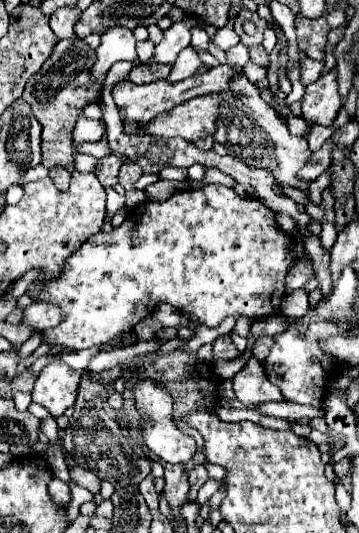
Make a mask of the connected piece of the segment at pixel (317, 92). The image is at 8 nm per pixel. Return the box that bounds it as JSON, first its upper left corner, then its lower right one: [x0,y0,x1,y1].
[303,67,343,125]

